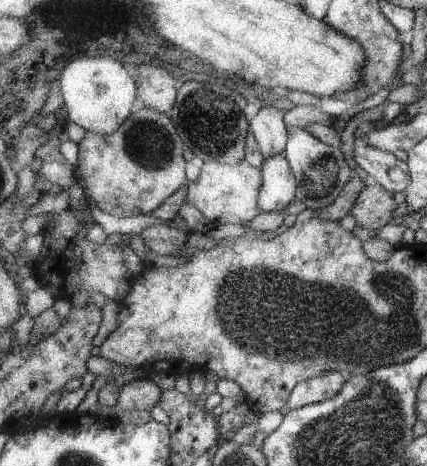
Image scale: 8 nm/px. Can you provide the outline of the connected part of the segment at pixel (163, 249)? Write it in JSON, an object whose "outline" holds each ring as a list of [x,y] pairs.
{"outline":[[[163,224],[141,230],[140,237],[148,250],[163,256],[177,254],[187,244],[187,233],[184,230]]]}

